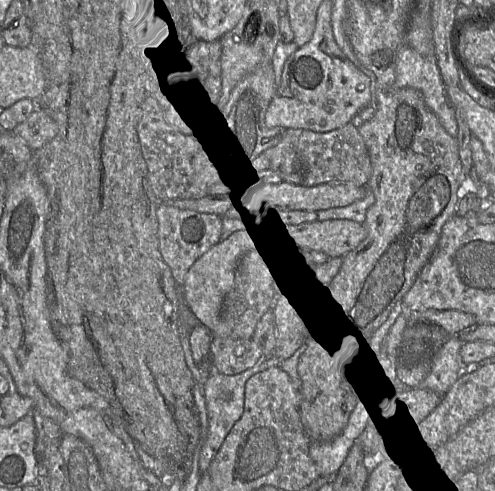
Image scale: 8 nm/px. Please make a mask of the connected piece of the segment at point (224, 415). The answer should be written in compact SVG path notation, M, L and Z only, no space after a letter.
M275 356L265 357L252 368L245 370L242 373L236 375L228 375L220 373L213 369L212 374L209 375L204 386L205 398L208 409L209 417L209 432L206 442L204 443L199 461L199 469L201 473L206 471L213 460L213 458L219 452L226 437L230 433L235 423L242 417L244 413L245 405L245 386L247 381L255 374L265 371L269 368L280 366L280 360Z

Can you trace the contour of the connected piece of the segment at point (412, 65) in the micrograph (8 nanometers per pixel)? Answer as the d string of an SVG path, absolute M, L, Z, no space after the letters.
M402 46L396 55L394 87L411 87L420 91L425 104L446 132L456 137L456 112L446 95L435 54L424 57L409 46Z

